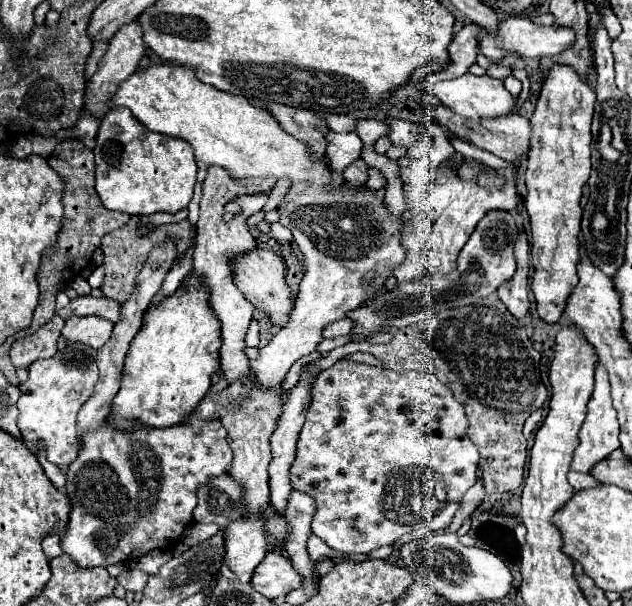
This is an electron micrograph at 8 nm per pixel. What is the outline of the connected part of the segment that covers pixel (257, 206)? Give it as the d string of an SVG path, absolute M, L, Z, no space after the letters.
M262 194L257 195L243 195L234 200L245 213L246 217L249 217L257 212L259 212L263 206L266 204L267 198Z

